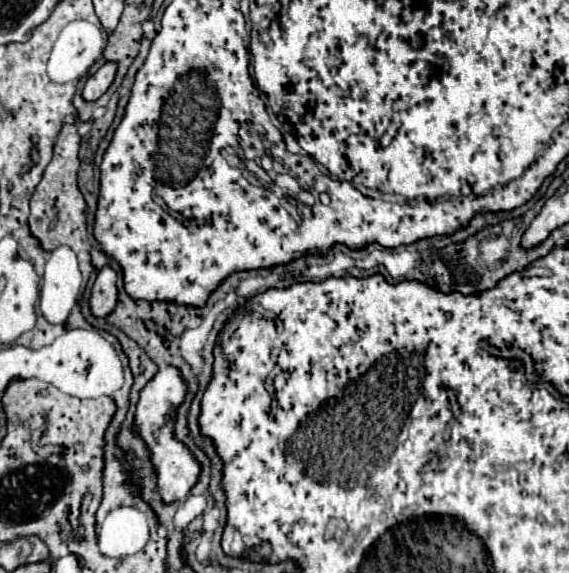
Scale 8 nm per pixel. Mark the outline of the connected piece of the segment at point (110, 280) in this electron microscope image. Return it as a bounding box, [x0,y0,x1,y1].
[90,266,118,318]

